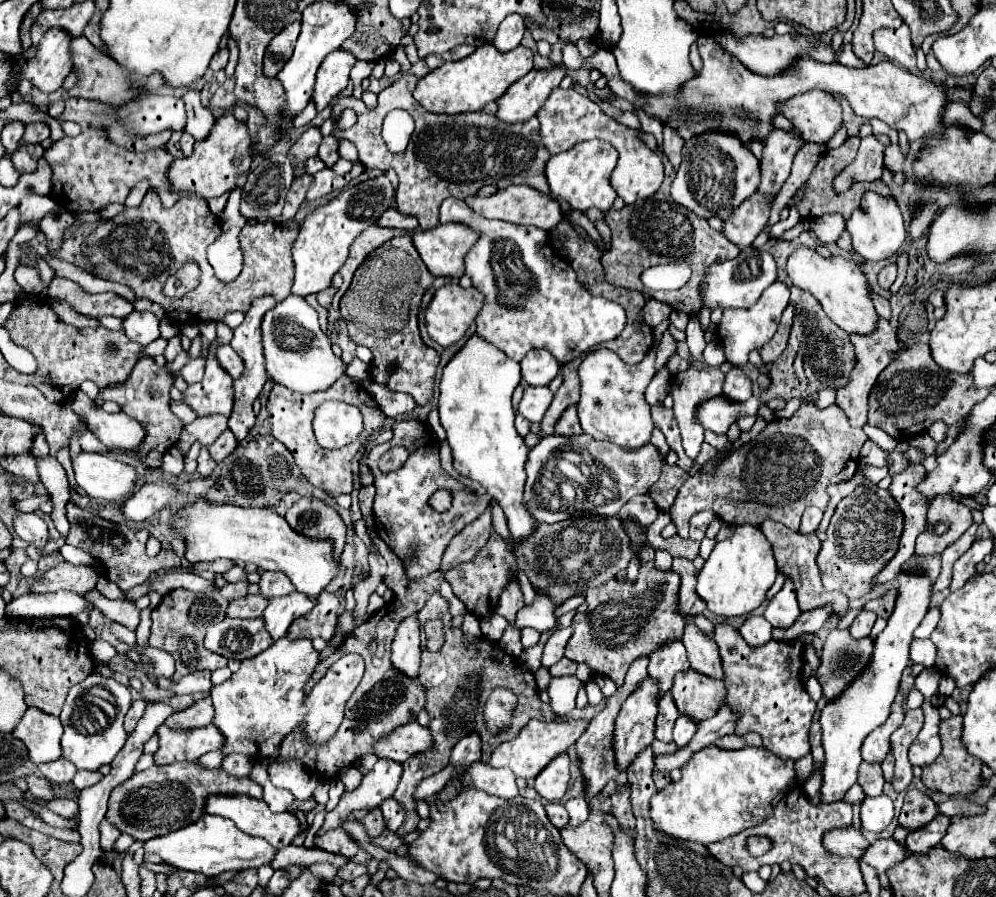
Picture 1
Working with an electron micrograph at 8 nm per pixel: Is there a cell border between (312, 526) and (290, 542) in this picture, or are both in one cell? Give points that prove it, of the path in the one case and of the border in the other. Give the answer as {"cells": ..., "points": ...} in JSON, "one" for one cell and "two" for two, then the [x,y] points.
{"cells":"two","points":[[285,516],[285,520],[288,522],[289,528],[293,529],[293,532],[307,537],[309,540],[331,541],[332,559],[335,562],[339,562]]}

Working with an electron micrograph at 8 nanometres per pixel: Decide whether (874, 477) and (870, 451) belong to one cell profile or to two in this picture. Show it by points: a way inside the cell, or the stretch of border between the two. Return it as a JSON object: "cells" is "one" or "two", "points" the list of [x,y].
{"cells":"two","points":[[860,464],[879,468],[889,468]]}

